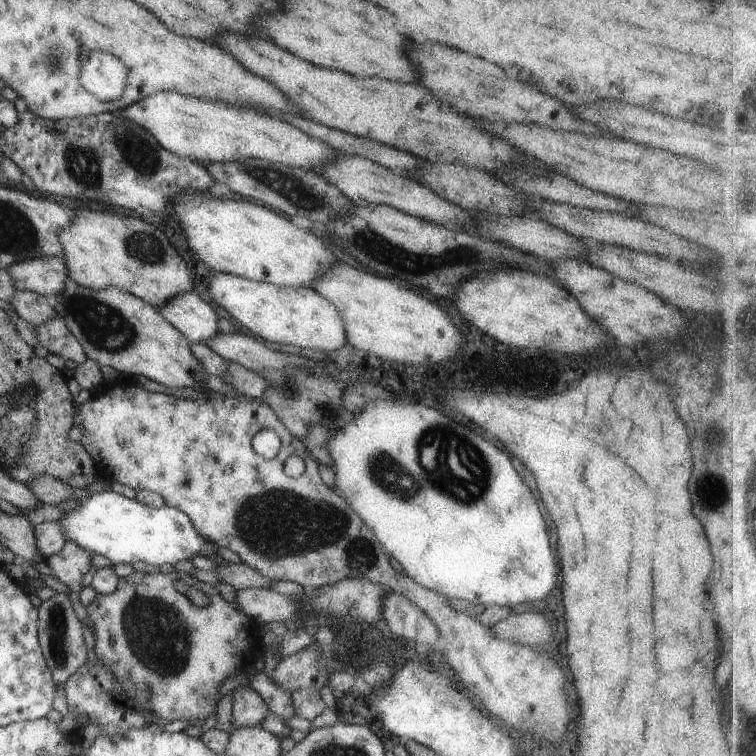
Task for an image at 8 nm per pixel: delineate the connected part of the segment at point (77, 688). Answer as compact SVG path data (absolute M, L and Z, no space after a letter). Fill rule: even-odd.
M98 661L85 662L63 683L67 708L75 714L85 714L102 735L121 735L129 729L154 727L160 721L155 714L140 707L127 696L114 674Z

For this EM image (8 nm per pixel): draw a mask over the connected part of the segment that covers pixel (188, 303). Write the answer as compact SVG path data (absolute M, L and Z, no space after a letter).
M191 292L169 297L157 310L189 344L202 343L219 333L216 328L217 315L207 303Z

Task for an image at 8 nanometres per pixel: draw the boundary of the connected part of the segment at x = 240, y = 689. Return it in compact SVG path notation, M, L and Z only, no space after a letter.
M239 685L231 693L231 726L259 726L263 717L269 711L263 699L247 685Z

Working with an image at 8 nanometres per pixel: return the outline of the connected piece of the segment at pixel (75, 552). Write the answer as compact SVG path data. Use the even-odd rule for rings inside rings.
M67 541L58 553L45 558L45 564L50 568L51 576L55 576L68 590L68 599L75 611L79 622L87 625L92 632L92 625L85 607L78 599L79 591L83 586L82 575L89 570L93 554L74 542Z

